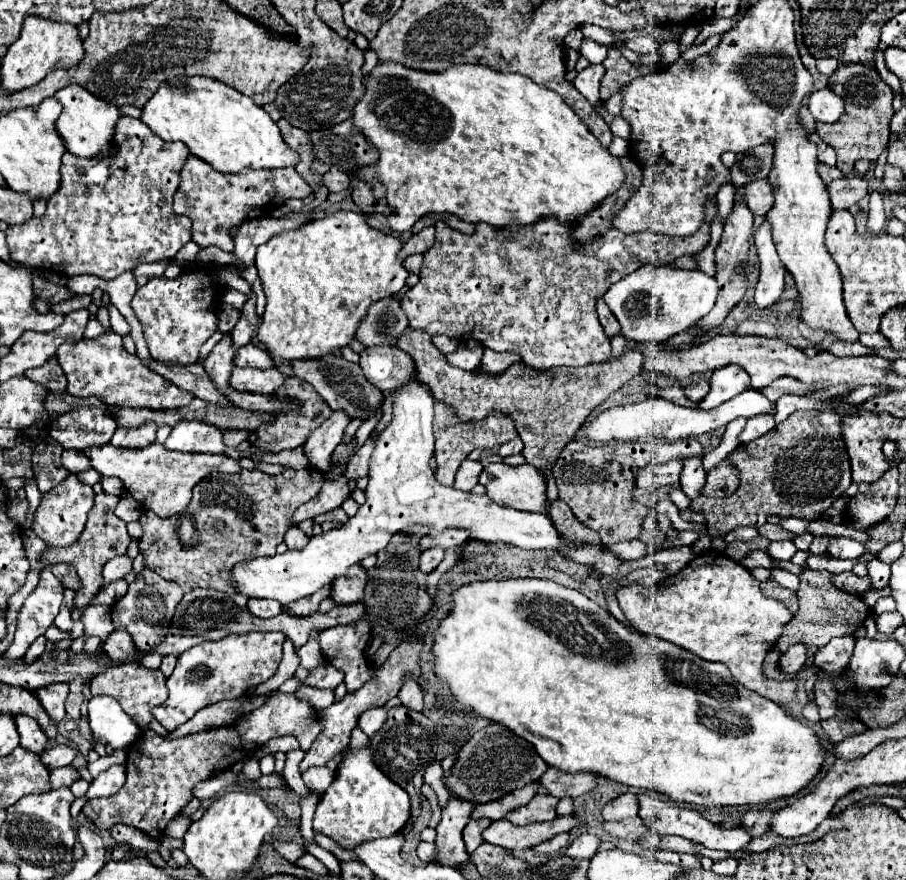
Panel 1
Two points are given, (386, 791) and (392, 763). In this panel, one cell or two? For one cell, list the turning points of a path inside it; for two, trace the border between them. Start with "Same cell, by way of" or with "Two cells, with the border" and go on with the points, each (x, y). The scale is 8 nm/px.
Two cells, with the border (368, 745), (374, 749), (375, 763), (379, 766), (379, 769), (385, 775), (388, 775), (392, 782), (398, 783), (403, 787), (411, 796), (411, 818)

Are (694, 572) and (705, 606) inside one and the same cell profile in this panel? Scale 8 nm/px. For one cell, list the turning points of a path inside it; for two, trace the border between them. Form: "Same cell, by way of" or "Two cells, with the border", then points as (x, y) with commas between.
Same cell, by way of (693, 595)

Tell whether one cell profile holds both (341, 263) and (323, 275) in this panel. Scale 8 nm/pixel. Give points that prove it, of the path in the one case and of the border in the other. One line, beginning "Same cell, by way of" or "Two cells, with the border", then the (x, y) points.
Same cell, by way of (332, 272)

